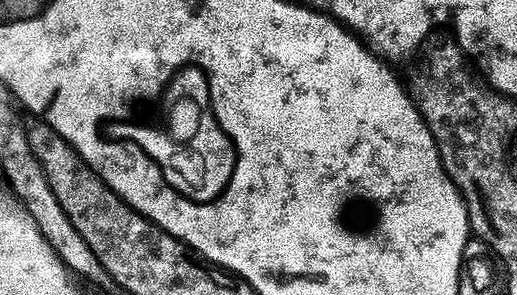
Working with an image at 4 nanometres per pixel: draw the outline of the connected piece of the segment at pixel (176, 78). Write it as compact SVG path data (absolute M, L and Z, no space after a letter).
M184 60L184 64L176 64L176 68L168 72L168 80L160 84L160 92L148 96L148 100L128 104L124 116L104 116L104 120L96 124L96 136L100 136L104 144L128 144L128 148L136 148L136 152L160 172L164 188L168 188L172 196L180 196L184 204L196 204L196 208L212 208L212 204L220 204L220 200L228 196L232 180L236 180L236 168L240 168L240 144L232 140L232 132L228 132L228 128L220 124L220 116L216 116L212 76L208 76L208 68L204 68L200 60Z

